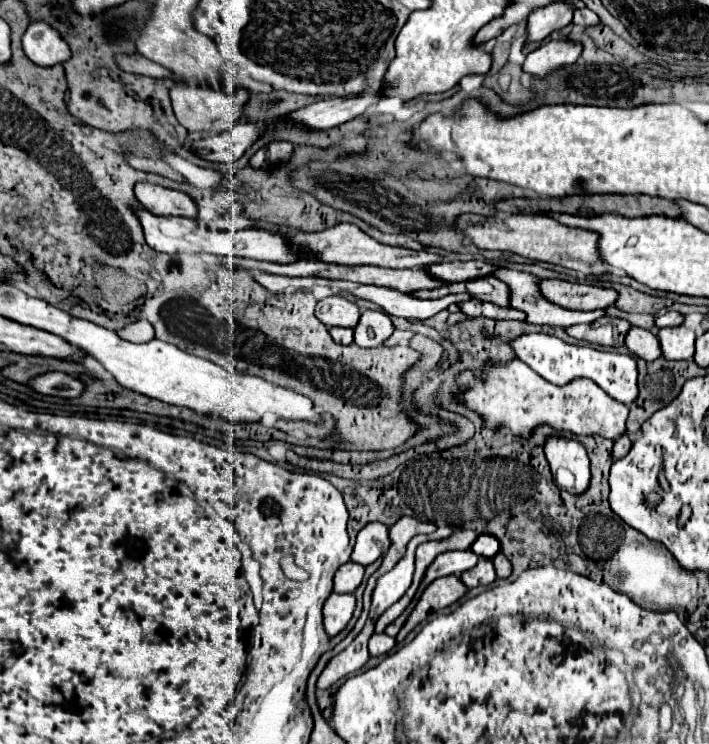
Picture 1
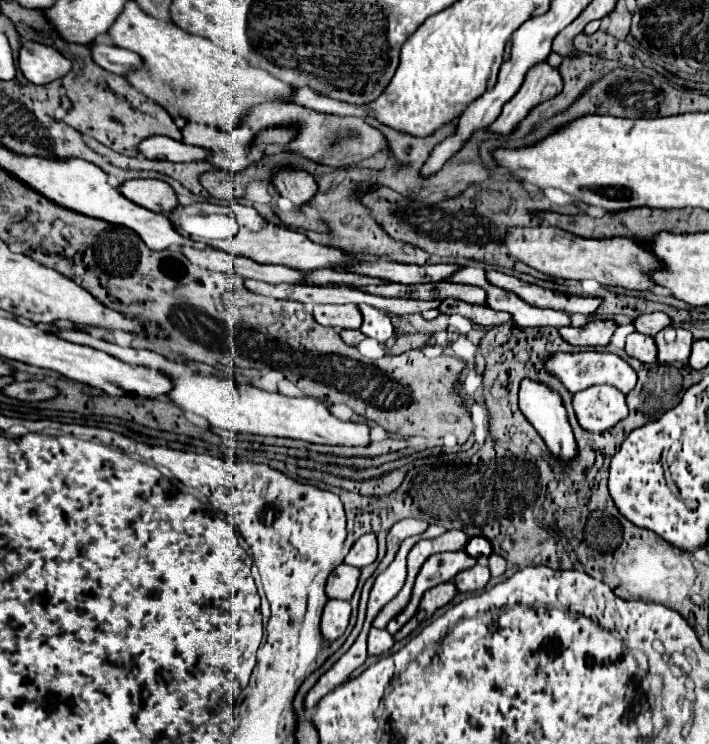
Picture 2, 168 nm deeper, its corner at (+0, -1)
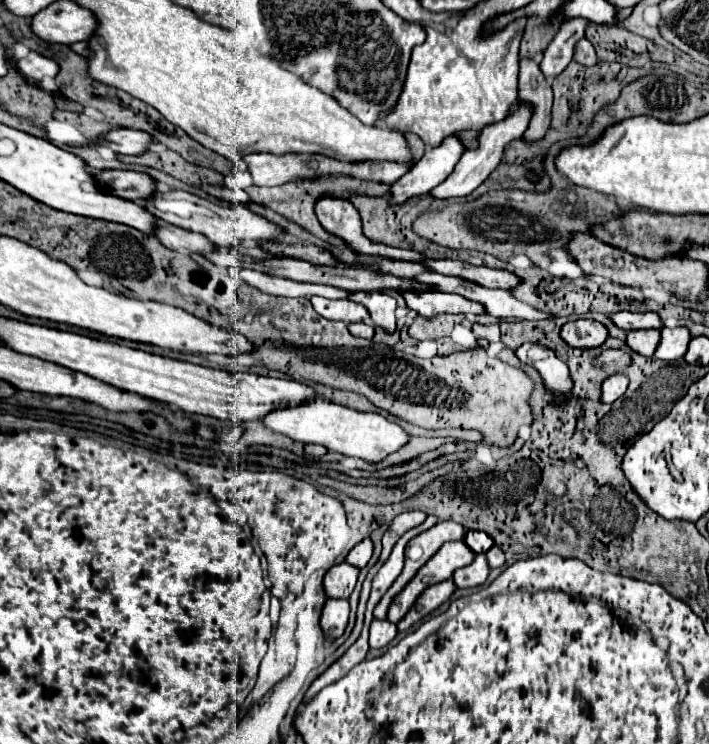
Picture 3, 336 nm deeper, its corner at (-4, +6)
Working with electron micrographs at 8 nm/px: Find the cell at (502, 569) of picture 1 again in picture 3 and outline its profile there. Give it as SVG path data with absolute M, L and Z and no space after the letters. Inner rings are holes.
M492 546L492 548L486 552L486 558L488 558L490 568L498 568L498 566L504 564L504 552L502 552L498 546Z

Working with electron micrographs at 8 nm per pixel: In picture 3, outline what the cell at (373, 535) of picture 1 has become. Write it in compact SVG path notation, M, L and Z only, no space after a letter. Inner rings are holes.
M366 538L366 540L362 540L360 544L356 544L350 550L350 554L346 556L346 562L352 564L352 566L356 566L356 568L364 568L368 564L370 556L372 556L372 540Z

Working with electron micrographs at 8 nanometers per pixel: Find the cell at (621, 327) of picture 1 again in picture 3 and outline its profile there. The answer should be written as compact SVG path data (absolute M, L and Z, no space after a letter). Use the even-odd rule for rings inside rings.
M574 320L562 326L560 336L568 346L588 350L602 346L608 338L608 330L596 320Z

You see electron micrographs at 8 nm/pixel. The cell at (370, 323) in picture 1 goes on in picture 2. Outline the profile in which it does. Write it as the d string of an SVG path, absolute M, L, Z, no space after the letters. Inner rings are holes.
M360 305L358 307L364 315L364 323L360 327L360 331L366 335L366 337L372 337L376 339L378 343L386 343L392 335L394 335L394 325L390 321L390 317L380 311L380 309L374 309L370 305Z

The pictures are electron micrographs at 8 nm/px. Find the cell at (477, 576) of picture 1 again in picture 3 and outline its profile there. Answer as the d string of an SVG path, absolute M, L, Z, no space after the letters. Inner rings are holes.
M476 554L474 562L456 570L456 586L458 588L474 588L474 586L482 586L488 578L488 562L484 554Z

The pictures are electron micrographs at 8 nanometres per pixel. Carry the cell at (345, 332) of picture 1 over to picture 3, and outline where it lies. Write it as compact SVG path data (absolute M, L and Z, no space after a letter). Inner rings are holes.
M348 324L348 330L354 336L366 338L366 340L372 340L372 336L374 336L374 326L368 326L368 324Z

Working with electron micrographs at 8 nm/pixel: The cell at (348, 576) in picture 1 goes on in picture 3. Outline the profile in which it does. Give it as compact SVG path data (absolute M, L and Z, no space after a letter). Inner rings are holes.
M346 562L332 566L324 576L324 592L328 598L348 598L358 580L356 566L348 566Z

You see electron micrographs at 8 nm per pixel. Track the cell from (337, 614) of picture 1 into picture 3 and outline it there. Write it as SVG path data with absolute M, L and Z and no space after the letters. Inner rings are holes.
M332 598L326 600L320 616L320 626L324 634L330 638L340 638L348 624L348 614L350 614L348 600L332 600Z

